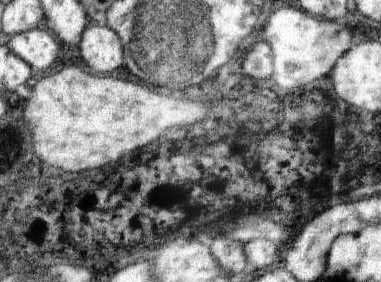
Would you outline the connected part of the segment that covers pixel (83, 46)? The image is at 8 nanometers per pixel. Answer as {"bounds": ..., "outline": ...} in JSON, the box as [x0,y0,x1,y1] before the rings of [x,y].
{"bounds":[74,22,125,73],"outline":[[[91,22],[88,27],[86,27],[86,31],[84,31],[82,39],[74,51],[80,53],[82,61],[86,63],[94,73],[112,73],[112,71],[116,71],[118,67],[123,65],[125,56],[120,35],[107,25],[99,26]]]}

